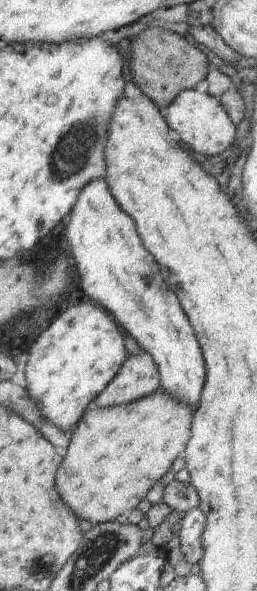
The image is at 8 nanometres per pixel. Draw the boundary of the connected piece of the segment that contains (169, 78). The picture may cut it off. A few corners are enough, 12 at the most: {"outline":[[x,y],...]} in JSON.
{"outline":[[171,29],[133,39],[132,87],[158,109],[209,73]]}

